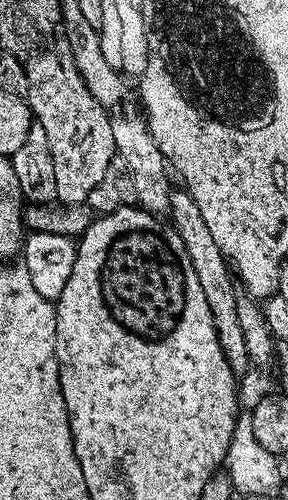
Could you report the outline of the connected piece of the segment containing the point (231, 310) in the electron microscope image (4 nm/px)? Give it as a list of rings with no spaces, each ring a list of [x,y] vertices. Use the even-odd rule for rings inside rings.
[[[171,189],[169,215],[172,217],[174,229],[177,230],[188,252],[188,260],[192,260],[192,268],[196,268],[200,288],[204,288],[204,296],[208,299],[208,308],[212,308],[212,320],[216,324],[220,348],[228,364],[234,369],[235,375],[242,376],[246,369],[251,369],[252,363],[248,356],[248,348],[244,344],[244,331],[240,328],[240,316],[236,316],[240,294],[236,289],[236,278],[232,273],[231,263],[220,252],[220,244],[216,244],[212,232],[208,232],[208,224],[204,220],[204,215],[201,214],[189,190]],[[234,286],[236,291],[234,291]]]

